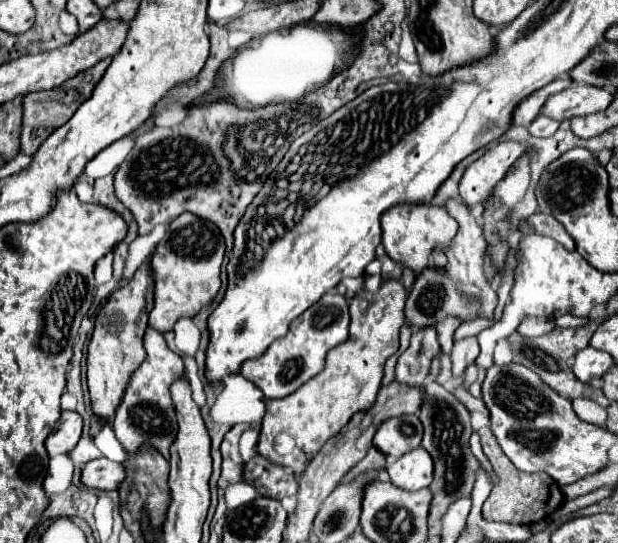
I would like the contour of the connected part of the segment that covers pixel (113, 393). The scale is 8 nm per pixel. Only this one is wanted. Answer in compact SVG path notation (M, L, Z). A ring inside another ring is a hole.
M145 262L123 290L113 292L105 306L99 310L95 318L93 338L89 342L89 356L87 356L87 382L89 382L89 396L91 396L91 410L95 416L103 418L107 424L113 422L115 410L123 400L127 390L129 374L137 370L137 366L145 358L143 348L143 332L147 328L147 314L153 308L153 280L149 262Z

